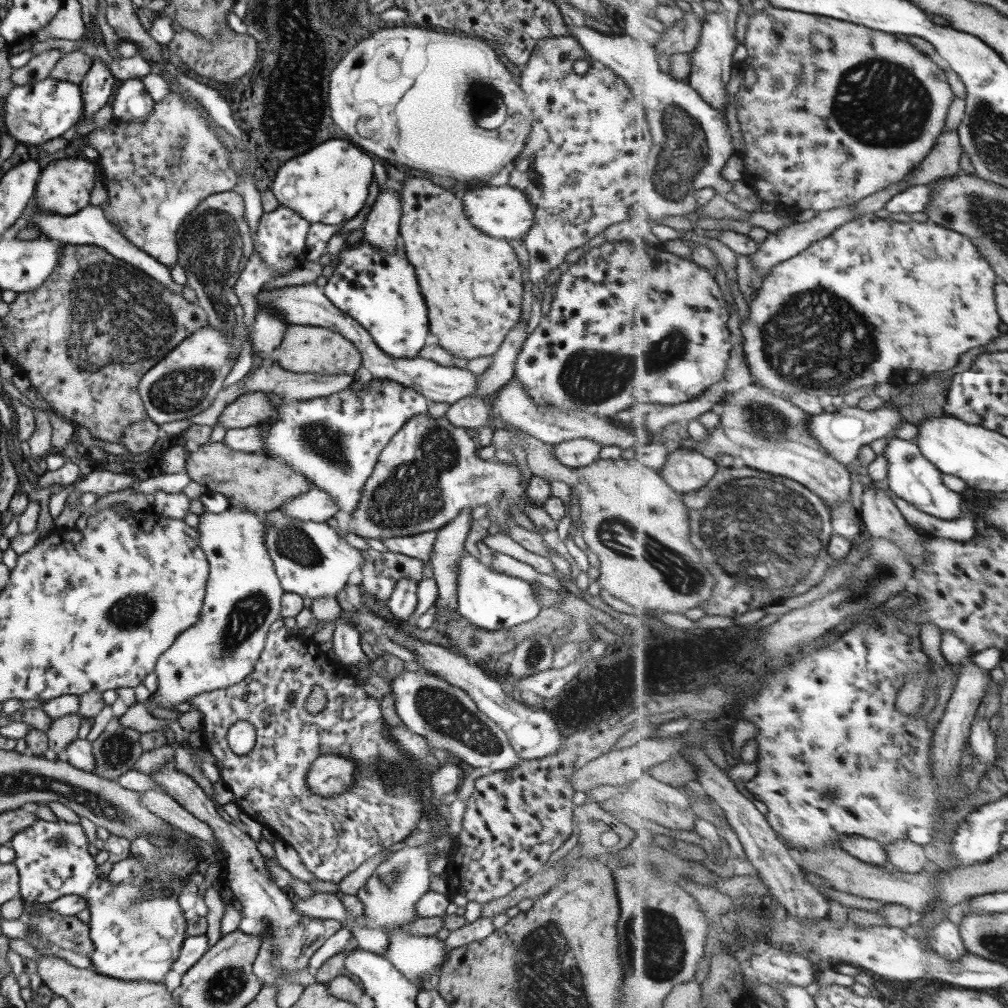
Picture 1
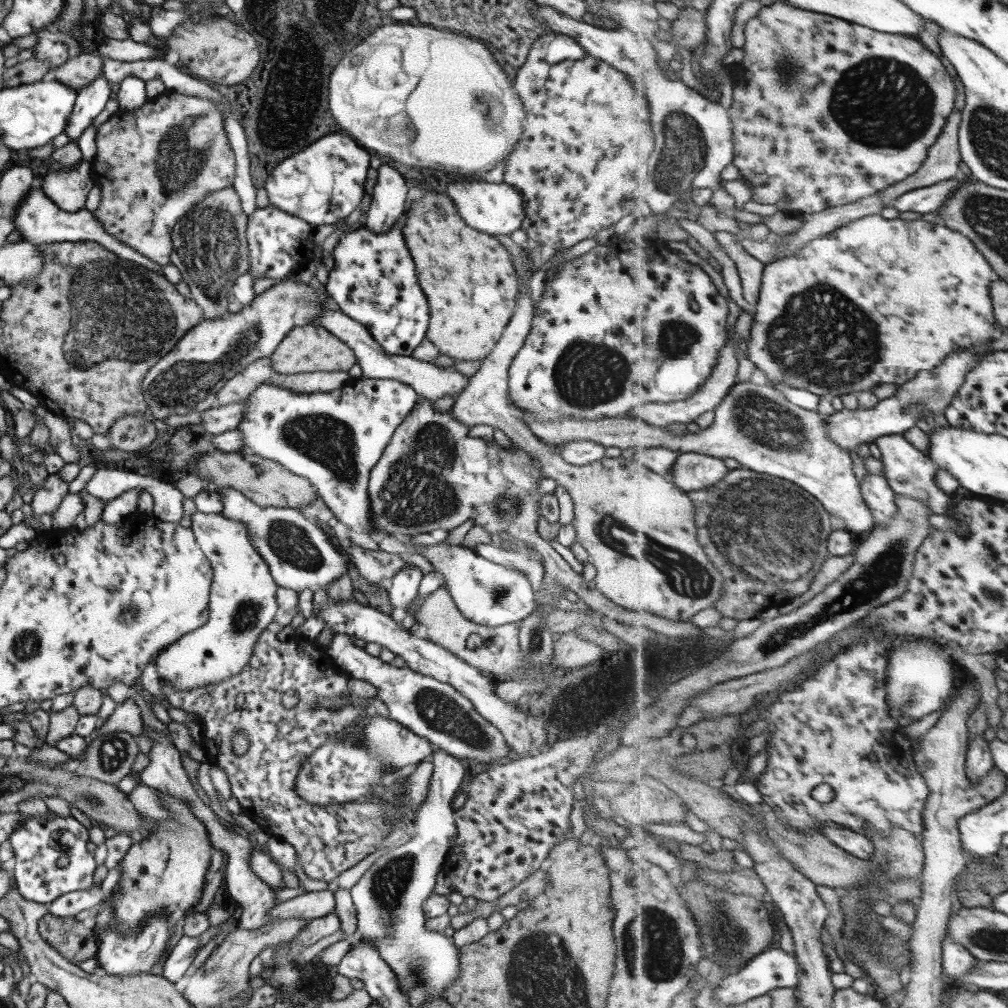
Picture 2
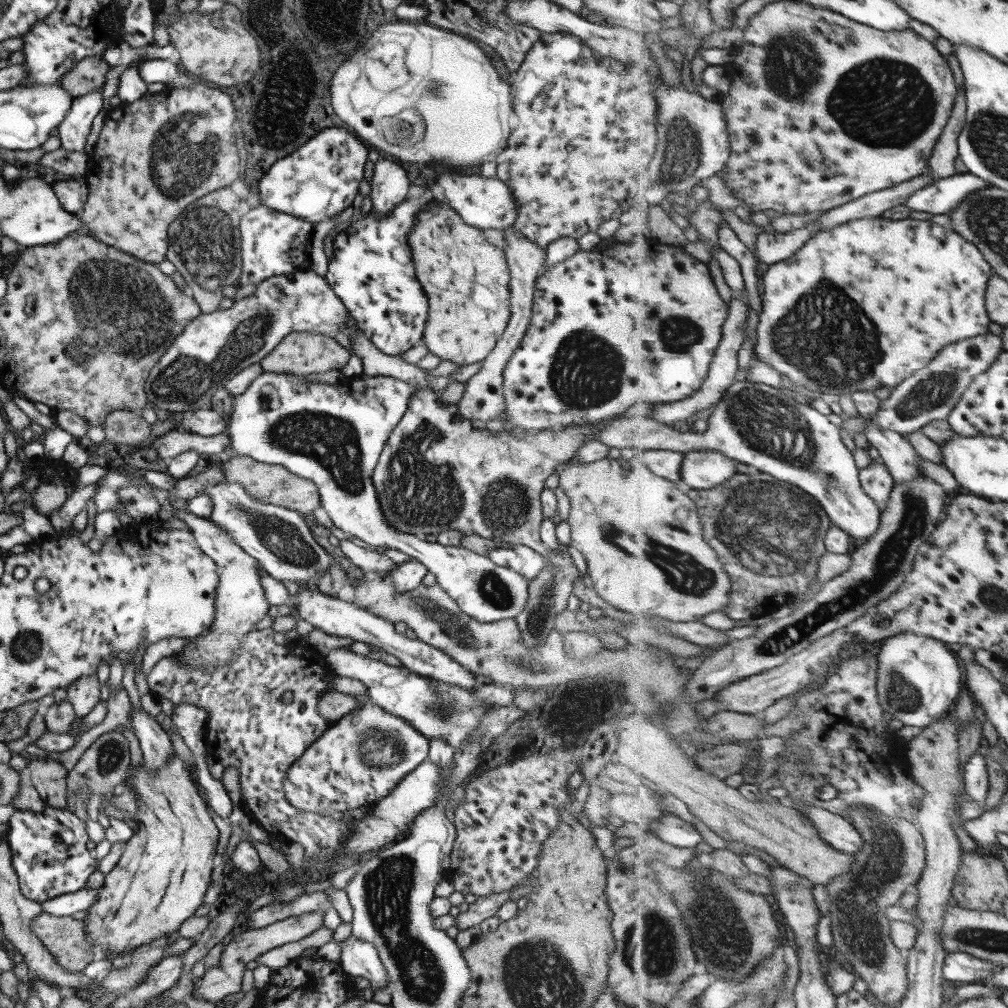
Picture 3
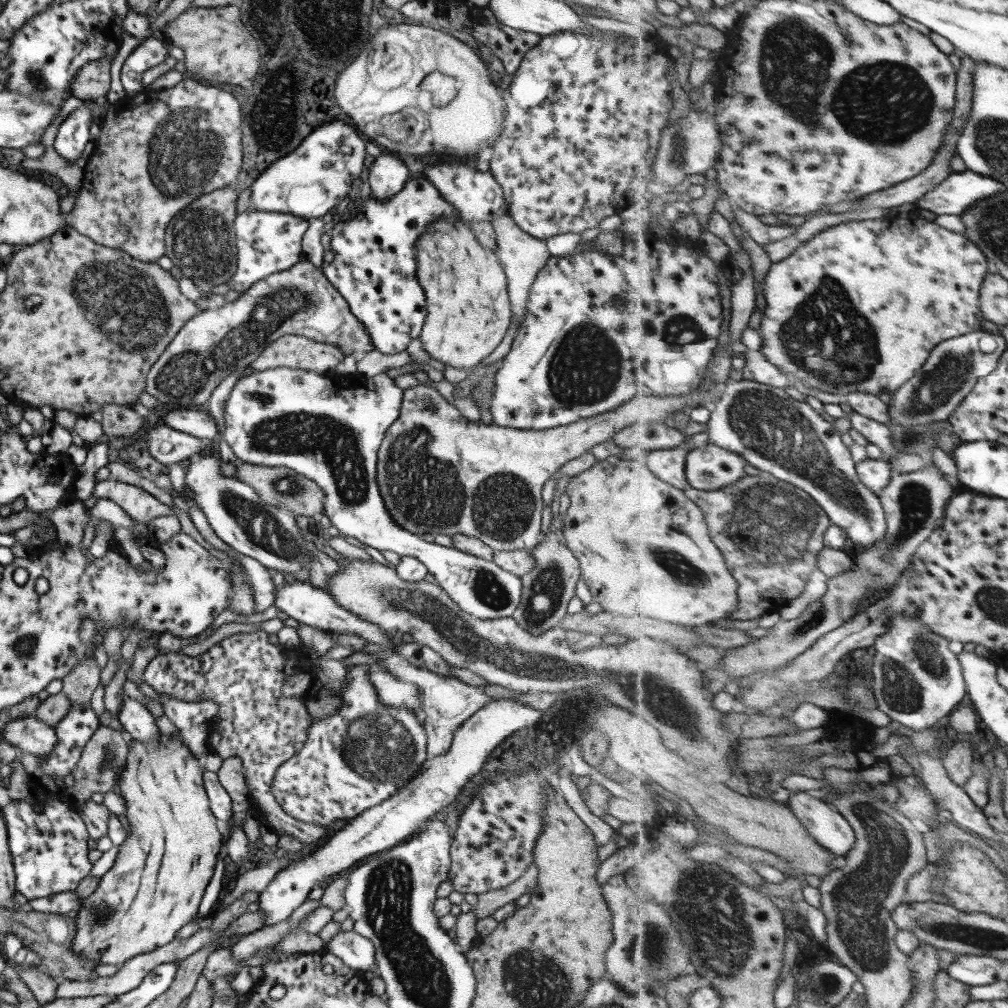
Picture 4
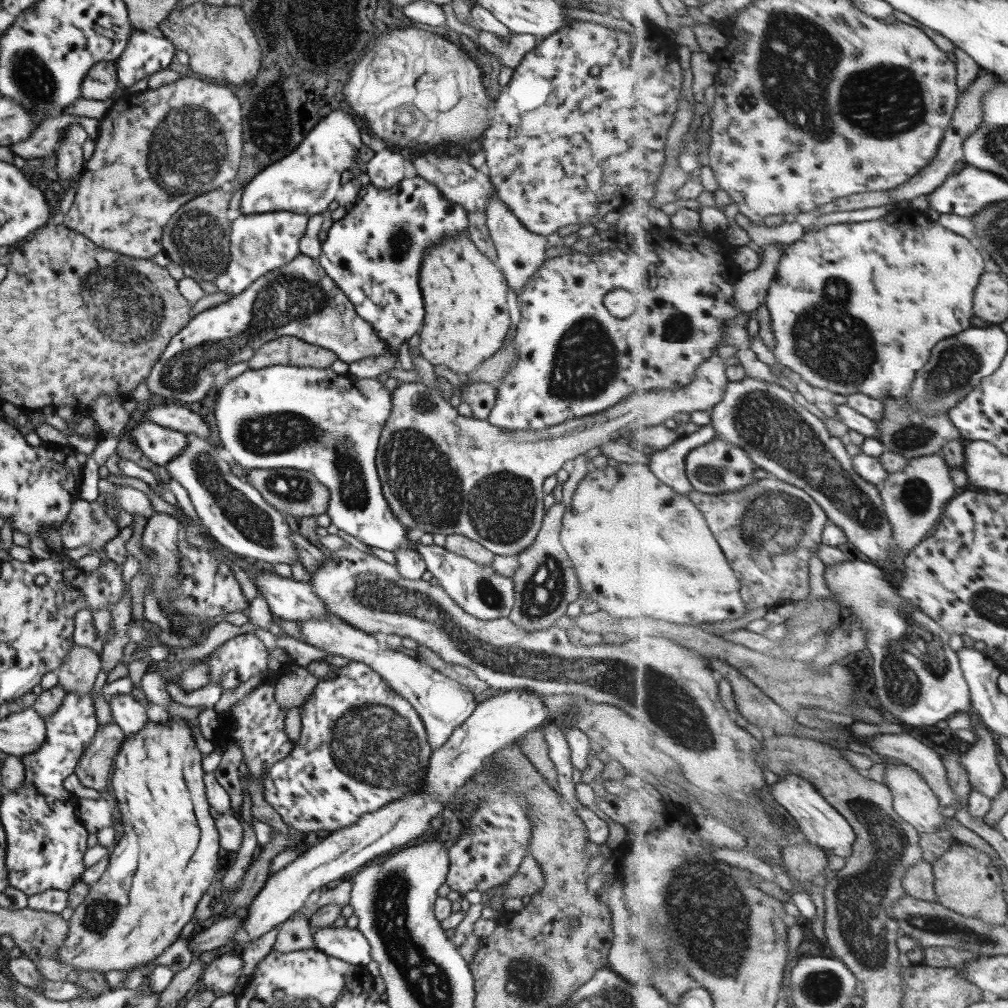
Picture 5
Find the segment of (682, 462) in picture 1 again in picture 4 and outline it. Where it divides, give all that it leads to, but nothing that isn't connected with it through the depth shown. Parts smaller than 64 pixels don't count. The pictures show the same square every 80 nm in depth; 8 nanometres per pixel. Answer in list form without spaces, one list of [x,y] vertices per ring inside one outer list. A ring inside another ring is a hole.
[[[708,442],[687,455],[686,478],[692,488],[715,491],[741,481],[747,464],[740,454]]]

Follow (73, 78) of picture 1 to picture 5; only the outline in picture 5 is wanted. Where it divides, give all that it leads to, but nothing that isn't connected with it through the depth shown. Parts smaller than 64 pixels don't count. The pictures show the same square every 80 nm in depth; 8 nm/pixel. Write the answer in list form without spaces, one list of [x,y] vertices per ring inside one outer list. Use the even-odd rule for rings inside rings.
[[[112,61],[92,64],[83,77],[79,90],[80,97],[85,100],[115,99],[120,93],[116,65]]]

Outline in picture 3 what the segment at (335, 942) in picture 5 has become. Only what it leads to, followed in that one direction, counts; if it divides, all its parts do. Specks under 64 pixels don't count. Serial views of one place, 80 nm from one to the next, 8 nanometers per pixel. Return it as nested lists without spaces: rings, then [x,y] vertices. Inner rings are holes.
[[[349,935],[339,945],[339,968],[349,978],[361,976],[369,981],[371,986],[377,985],[378,990],[386,988],[385,969],[379,961],[377,952],[371,943],[359,940]]]

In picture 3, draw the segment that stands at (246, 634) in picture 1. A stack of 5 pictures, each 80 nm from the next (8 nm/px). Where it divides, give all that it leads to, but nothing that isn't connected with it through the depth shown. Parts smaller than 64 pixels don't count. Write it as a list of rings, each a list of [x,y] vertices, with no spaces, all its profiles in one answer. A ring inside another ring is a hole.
[[[178,510],[175,516],[186,523],[200,550],[210,556],[216,564],[219,584],[214,602],[213,621],[207,628],[211,631],[204,630],[201,634],[189,639],[189,643],[183,647],[180,653],[171,656],[175,655],[185,669],[195,669],[199,670],[201,674],[203,672],[208,674],[209,671],[226,667],[230,663],[244,636],[253,631],[254,624],[266,616],[270,605],[264,599],[259,584],[259,566],[256,560],[232,542],[230,536],[226,534],[226,530],[216,528],[208,517],[199,518],[184,510]]]

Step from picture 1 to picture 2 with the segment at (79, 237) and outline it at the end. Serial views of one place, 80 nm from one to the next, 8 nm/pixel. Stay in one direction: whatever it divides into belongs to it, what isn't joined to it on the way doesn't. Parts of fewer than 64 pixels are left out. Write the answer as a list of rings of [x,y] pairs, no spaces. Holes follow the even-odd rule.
[[[41,187],[29,189],[23,200],[19,201],[19,206],[16,208],[16,213],[13,215],[14,230],[20,234],[20,240],[30,242],[31,244],[49,244],[62,242],[79,242],[79,241],[93,241],[101,244],[107,250],[120,256],[123,260],[131,261],[135,264],[140,264],[146,269],[159,273],[161,265],[141,256],[132,248],[125,246],[110,234],[104,232],[101,223],[92,215],[91,211],[83,208],[77,212],[65,212],[57,208],[42,191]]]

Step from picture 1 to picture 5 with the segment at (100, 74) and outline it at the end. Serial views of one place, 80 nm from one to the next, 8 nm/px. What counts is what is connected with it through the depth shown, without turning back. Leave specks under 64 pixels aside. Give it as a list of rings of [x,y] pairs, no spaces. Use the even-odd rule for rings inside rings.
[[[77,122],[67,125],[59,135],[58,145],[55,148],[56,173],[58,183],[63,189],[68,188],[70,180],[76,178],[83,170],[81,144],[86,138],[83,127]]]

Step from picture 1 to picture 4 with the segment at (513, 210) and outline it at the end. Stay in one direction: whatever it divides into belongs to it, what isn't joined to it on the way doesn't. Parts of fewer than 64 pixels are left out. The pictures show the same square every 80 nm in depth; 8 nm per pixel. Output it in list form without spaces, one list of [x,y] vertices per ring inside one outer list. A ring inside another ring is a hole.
[[[463,163],[425,164],[425,178],[437,189],[437,192],[459,214],[464,223],[489,223],[496,216],[508,214],[506,203],[502,199],[501,187],[488,171],[481,172],[475,167]]]

